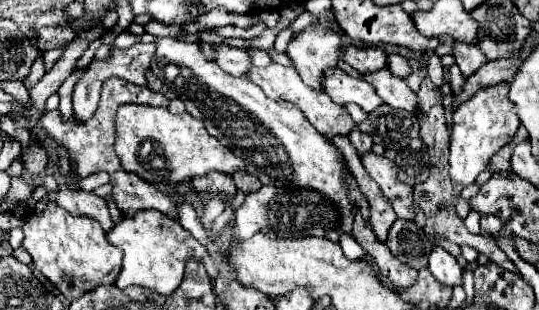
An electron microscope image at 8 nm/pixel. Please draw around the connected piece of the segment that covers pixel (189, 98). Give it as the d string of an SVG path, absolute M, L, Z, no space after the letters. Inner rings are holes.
M177 38L155 40L157 50L151 62L151 72L187 106L187 112L205 124L207 132L223 142L235 156L243 158L247 172L257 176L261 184L273 186L301 186L315 188L341 210L339 230L351 234L353 214L351 206L359 204L363 218L369 218L369 208L365 196L359 192L353 176L343 170L343 154L339 148L329 144L295 108L283 100L269 98L257 84L243 78L229 76L219 68L215 60L207 60L197 42L181 42ZM173 64L179 74L169 80L165 68Z

